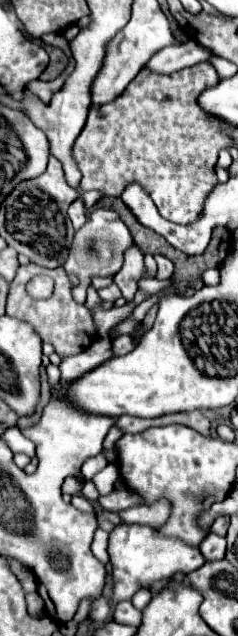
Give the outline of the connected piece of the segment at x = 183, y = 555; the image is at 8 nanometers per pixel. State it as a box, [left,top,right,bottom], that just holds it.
[108,525,206,601]

